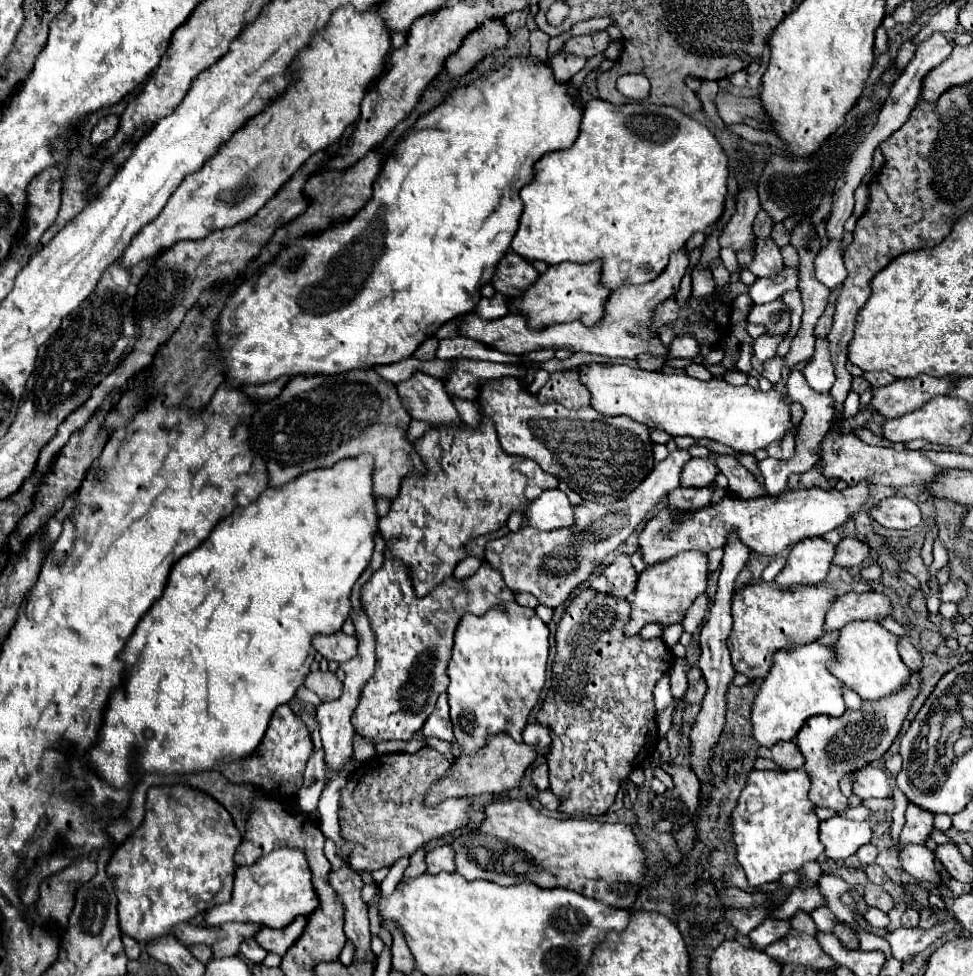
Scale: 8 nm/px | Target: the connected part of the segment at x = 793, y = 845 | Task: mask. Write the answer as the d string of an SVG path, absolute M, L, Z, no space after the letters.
M804 768L772 772L752 770L746 780L736 808L732 810L732 840L736 844L736 858L746 872L752 886L776 882L780 874L800 870L804 862L818 860L824 852L818 840L816 806L808 798L810 778Z

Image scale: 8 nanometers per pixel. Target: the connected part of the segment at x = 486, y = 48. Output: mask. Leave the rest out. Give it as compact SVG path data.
M502 18L486 20L478 30L470 32L462 42L460 50L446 60L446 74L450 78L466 74L478 60L492 54L492 50L504 48L508 40L508 30Z

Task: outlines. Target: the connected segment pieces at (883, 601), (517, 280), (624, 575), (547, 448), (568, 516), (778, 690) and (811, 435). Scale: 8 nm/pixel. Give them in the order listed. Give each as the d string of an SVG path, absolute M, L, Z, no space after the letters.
M848 592L838 596L830 606L830 610L826 612L824 630L826 632L840 630L846 622L852 622L852 620L876 620L878 616L890 614L890 610L892 610L890 602L882 594Z
M508 250L504 258L498 262L496 272L492 276L492 286L496 292L504 296L516 296L538 278L538 272L532 268L530 262L526 262L522 256Z
M620 554L604 570L604 574L600 574L594 580L588 582L588 588L594 590L594 592L610 594L610 596L614 596L618 600L626 600L628 596L632 596L632 592L636 588L636 580L638 580L638 574L632 568L630 556Z
M518 378L480 382L476 404L494 422L502 448L512 456L538 462L548 474L564 480L582 500L610 504L626 498L654 466L650 430L628 416L596 414L590 406L568 410L560 404L540 404L536 396L522 390Z
M546 490L538 500L534 500L534 502L526 508L526 512L516 512L516 514L512 514L510 520L508 520L508 528L510 528L510 530L522 528L522 520L524 520L524 518L528 518L528 526L536 526L538 530L570 528L570 526L574 526L574 522L576 522L572 504L570 504L570 500L566 498L566 494L560 492L560 490Z
M818 642L796 646L792 652L780 650L772 656L772 668L762 680L750 712L752 736L758 746L772 748L776 742L792 742L810 716L842 716L846 712L842 682L826 668L826 662L830 658L832 652Z
M798 370L790 372L788 377L788 394L790 394L790 398L798 400L804 406L804 418L802 418L800 430L796 434L796 454L794 458L790 460L778 460L768 457L758 463L765 481L765 488L770 496L788 489L787 480L791 474L804 473L818 464L818 460L820 460L818 456L819 445L828 430L830 430L830 420L832 420L832 398L828 394L812 394L812 390L808 390L808 386L804 382L802 372L798 372Z

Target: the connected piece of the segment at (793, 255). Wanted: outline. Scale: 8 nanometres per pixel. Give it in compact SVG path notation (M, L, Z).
M792 244L784 246L780 252L782 252L782 258L784 258L784 266L786 268L796 268L798 266L798 252L796 252L796 248Z

